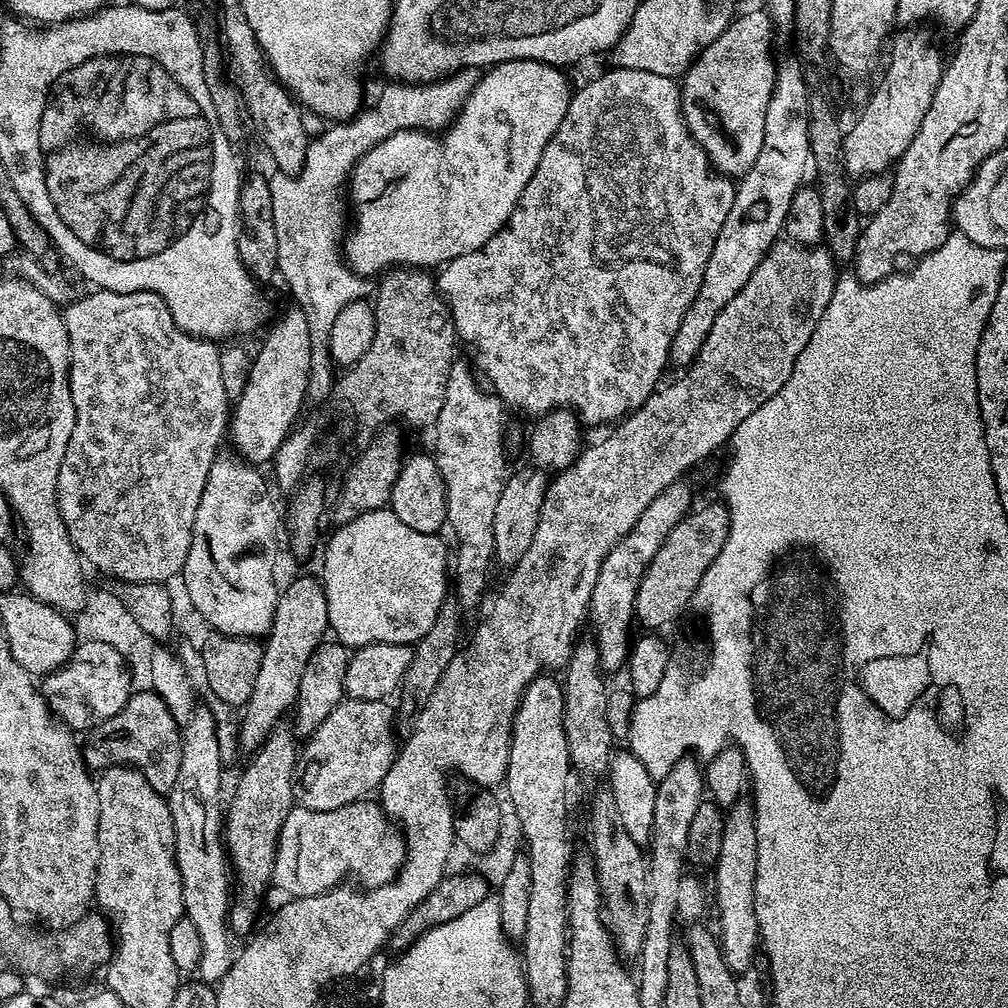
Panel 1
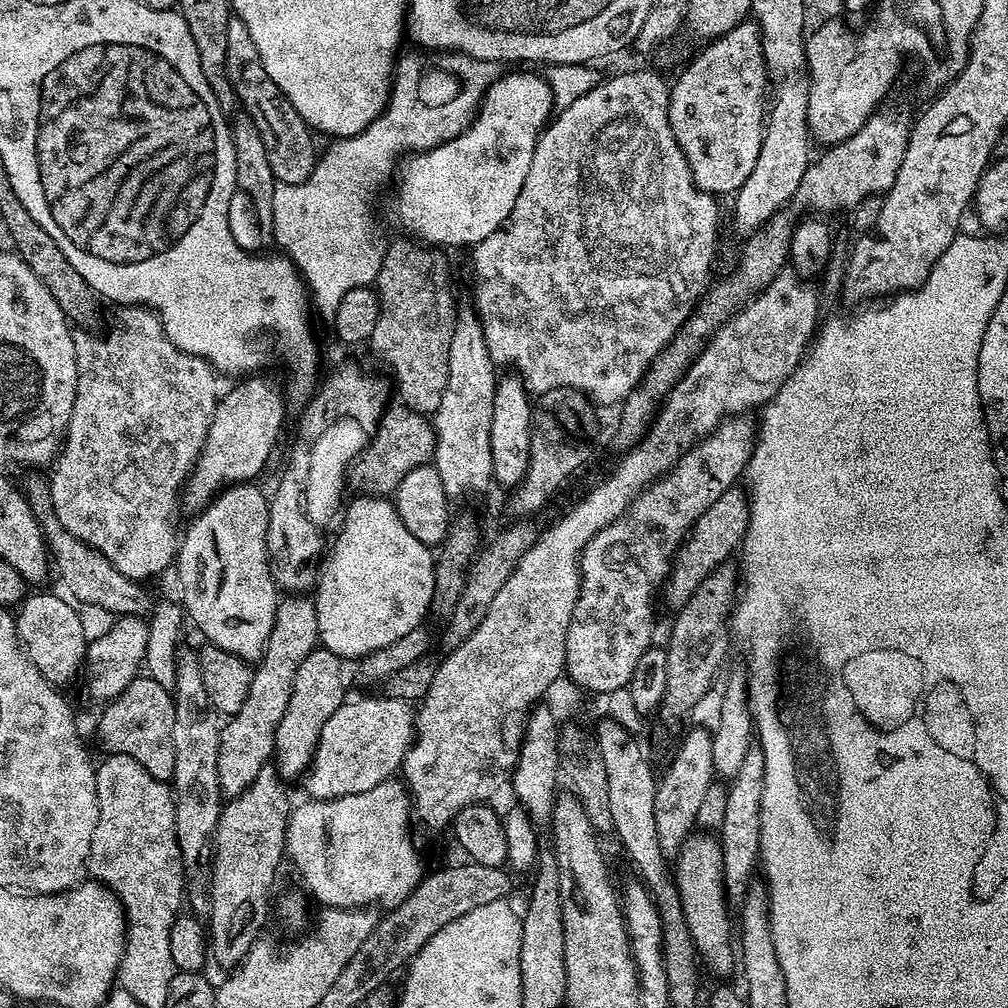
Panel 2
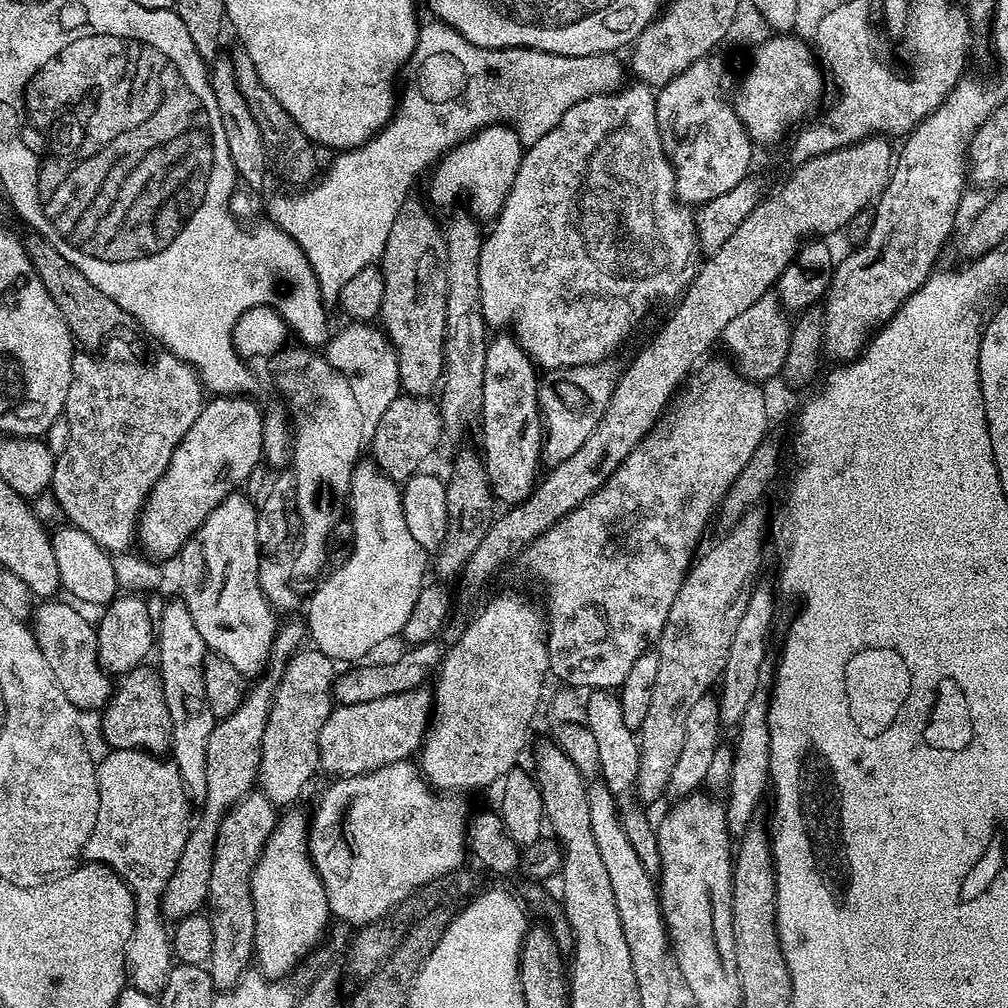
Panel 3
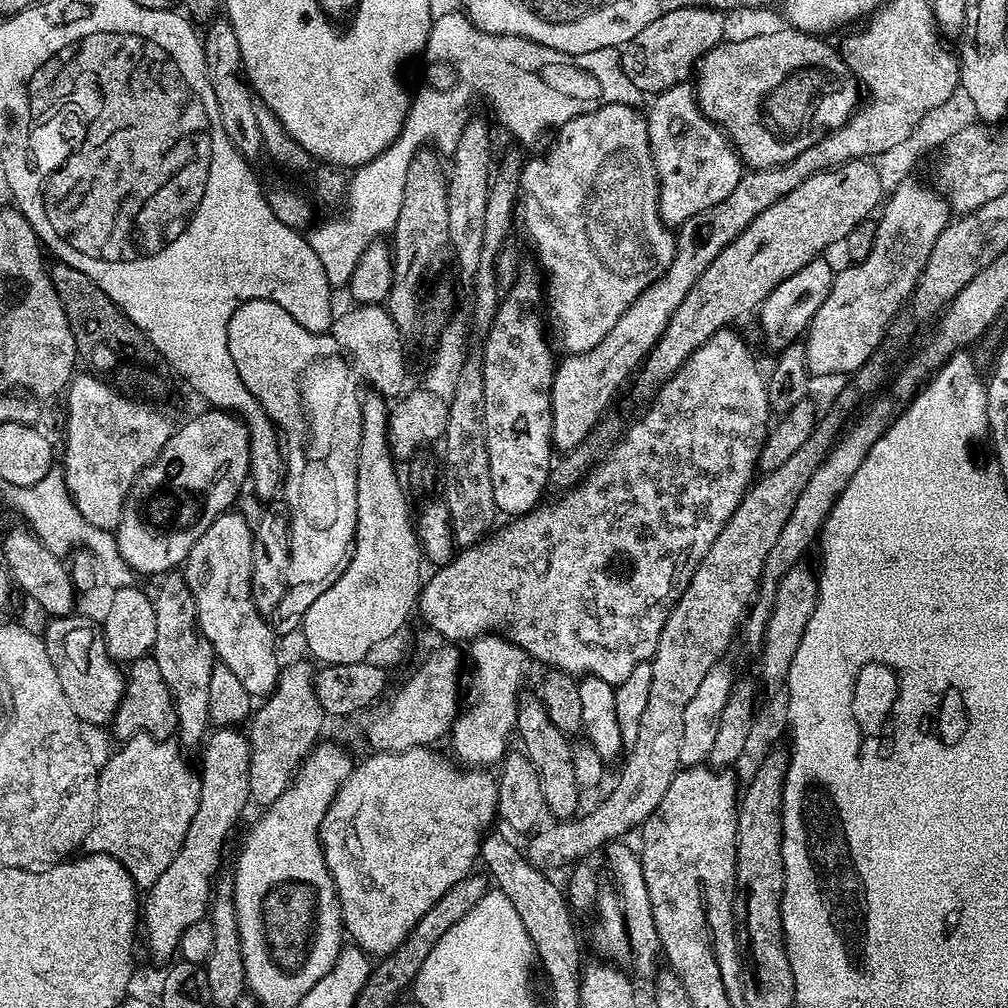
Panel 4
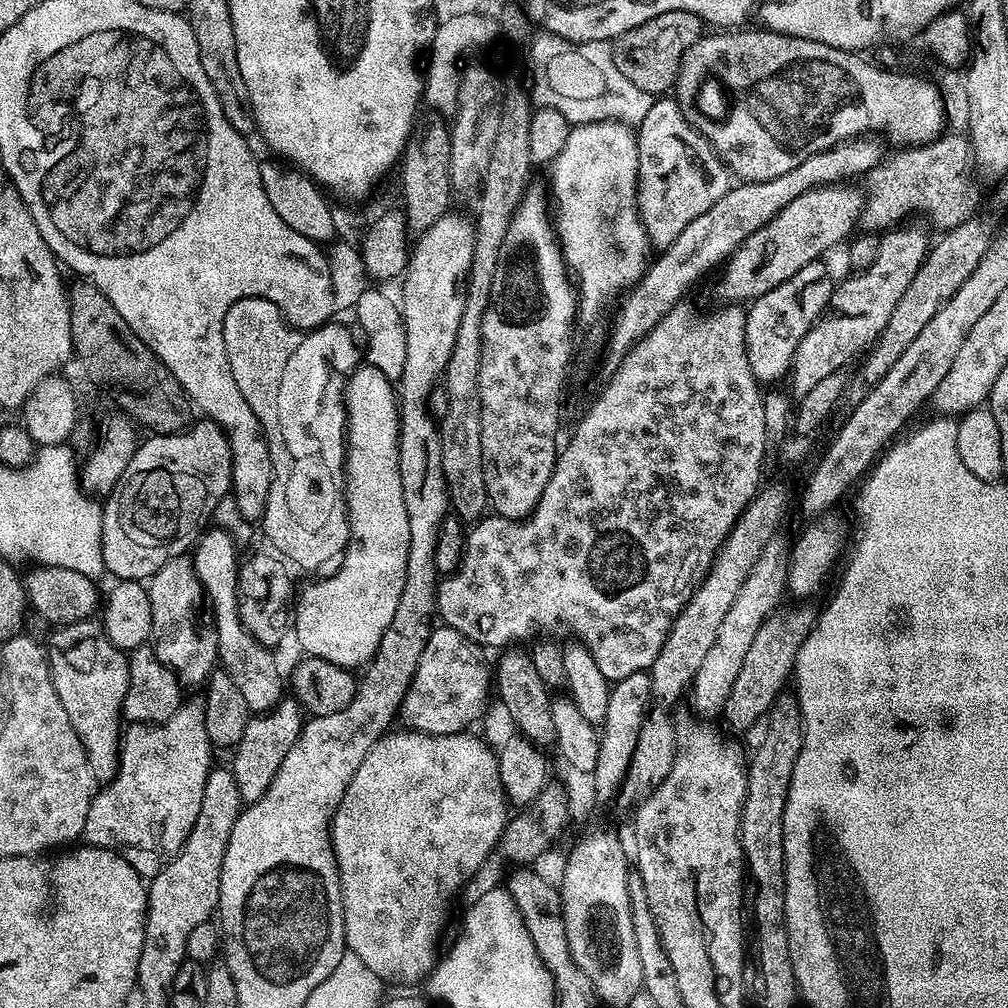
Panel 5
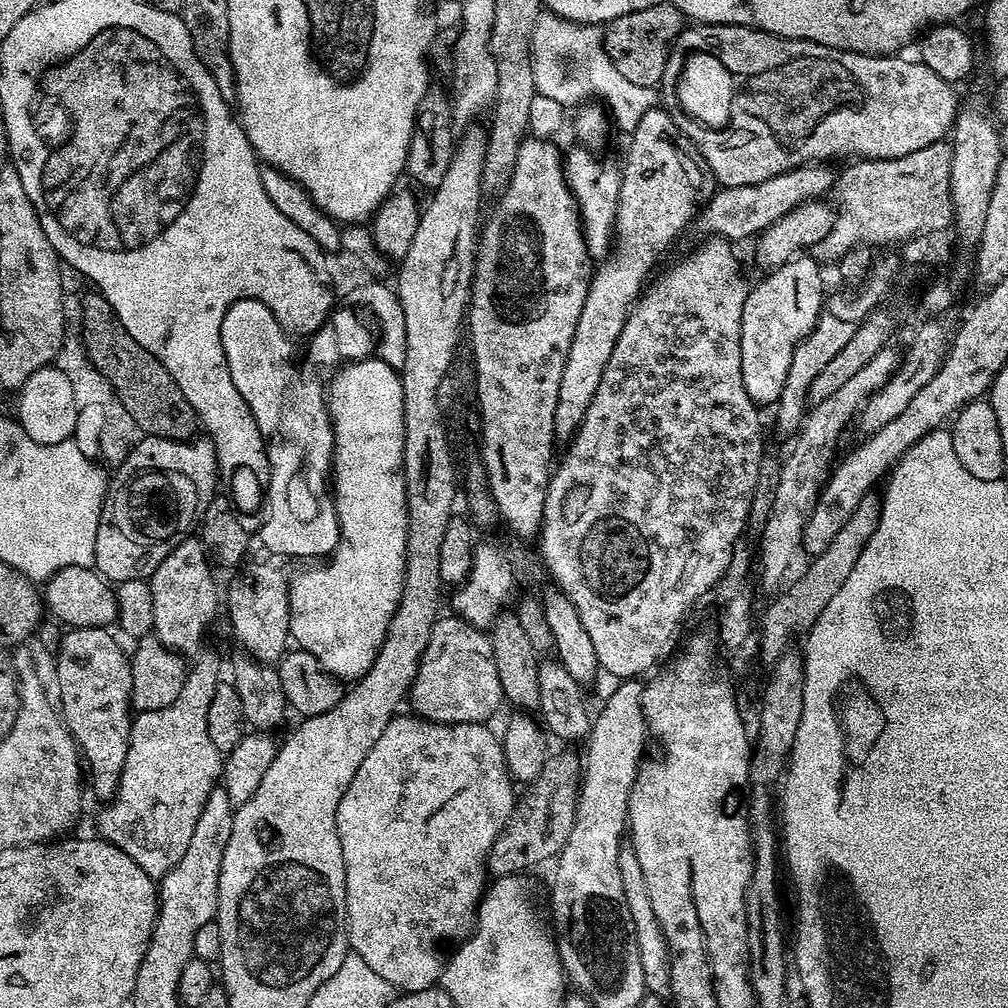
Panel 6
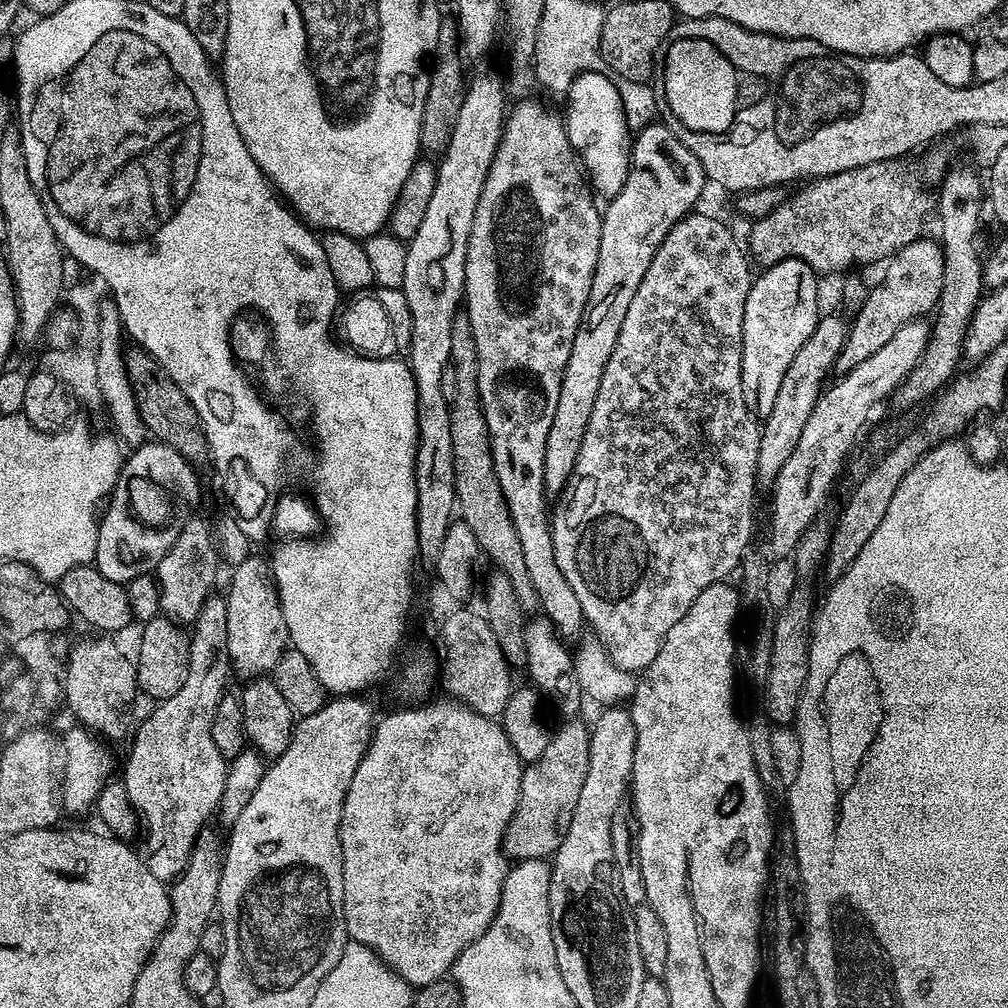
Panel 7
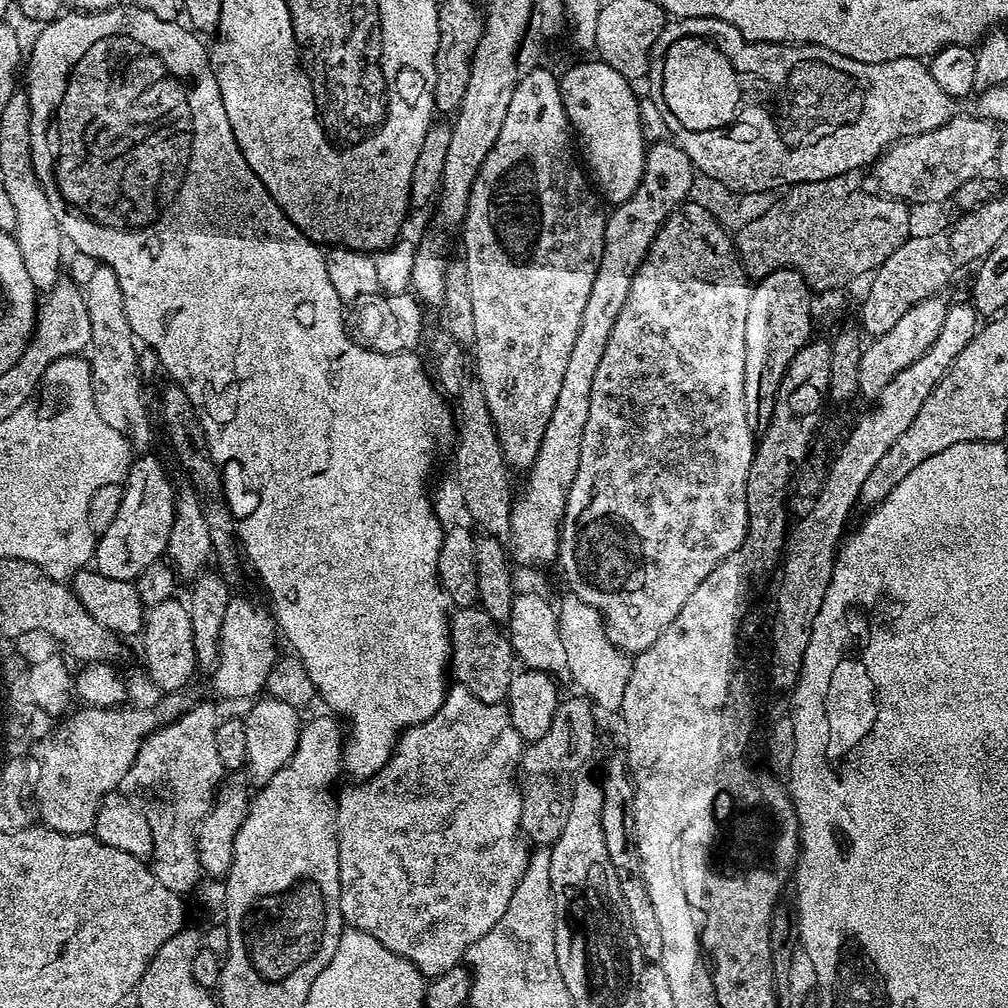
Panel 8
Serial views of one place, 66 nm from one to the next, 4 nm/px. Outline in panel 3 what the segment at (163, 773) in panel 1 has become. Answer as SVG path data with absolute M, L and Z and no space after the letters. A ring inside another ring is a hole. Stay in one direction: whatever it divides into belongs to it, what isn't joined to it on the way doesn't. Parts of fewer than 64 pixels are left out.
M141 666L123 673L115 685L114 691L108 698L108 703L103 709L104 721L100 728L104 731L104 740L109 749L138 748L142 752L164 754L172 747L172 727L170 726L170 710L166 710L166 694L162 690L162 678L155 667Z

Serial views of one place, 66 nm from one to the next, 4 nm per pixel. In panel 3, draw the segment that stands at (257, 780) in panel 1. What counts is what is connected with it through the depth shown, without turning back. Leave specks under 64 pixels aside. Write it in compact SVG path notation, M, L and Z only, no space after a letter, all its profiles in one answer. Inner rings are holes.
M253 790L239 800L220 823L210 866L206 901L206 912L214 930L214 946L210 950L206 967L217 993L231 990L253 963L256 923L250 882L254 866L264 853L270 834L276 829L277 819L277 805L272 804L263 792Z

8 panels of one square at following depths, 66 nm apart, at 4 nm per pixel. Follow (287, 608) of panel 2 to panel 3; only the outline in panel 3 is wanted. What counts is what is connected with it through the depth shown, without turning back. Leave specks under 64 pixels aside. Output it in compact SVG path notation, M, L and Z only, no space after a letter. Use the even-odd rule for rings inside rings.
M281 623L277 627L276 637L272 643L272 659L264 675L253 683L256 684L253 688L251 685L247 689L242 706L238 706L234 714L223 717L217 722L210 734L210 743L206 746L206 798L202 801L201 807L204 809L200 812L200 821L197 824L195 821L191 825L186 846L182 850L182 858L178 858L178 866L162 894L160 911L164 913L165 921L175 922L184 916L197 915L205 907L210 866L214 858L214 846L220 823L239 800L253 791L257 783L262 734L266 730L266 718L270 714L276 684L282 678L284 664L292 653L305 643L305 640L306 628L303 623Z

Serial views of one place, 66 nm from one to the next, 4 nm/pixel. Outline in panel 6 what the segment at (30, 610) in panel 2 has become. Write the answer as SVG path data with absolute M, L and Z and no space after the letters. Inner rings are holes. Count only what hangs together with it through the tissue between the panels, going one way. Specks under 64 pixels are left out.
M108 628L65 631L60 638L60 650L55 655L55 687L60 690L58 708L76 740L87 771L88 768L92 771L92 792L100 802L111 800L120 785L134 715L132 661L110 633Z

